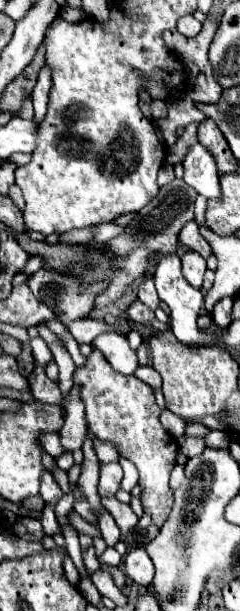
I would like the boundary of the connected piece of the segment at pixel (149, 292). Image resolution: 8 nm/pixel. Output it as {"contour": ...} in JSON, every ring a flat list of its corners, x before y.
{"contour":[[143,278,143,282,139,284,139,290,137,290,137,298,147,304,151,310,155,310,159,306,159,296,155,292,155,284,153,284,153,278]]}

